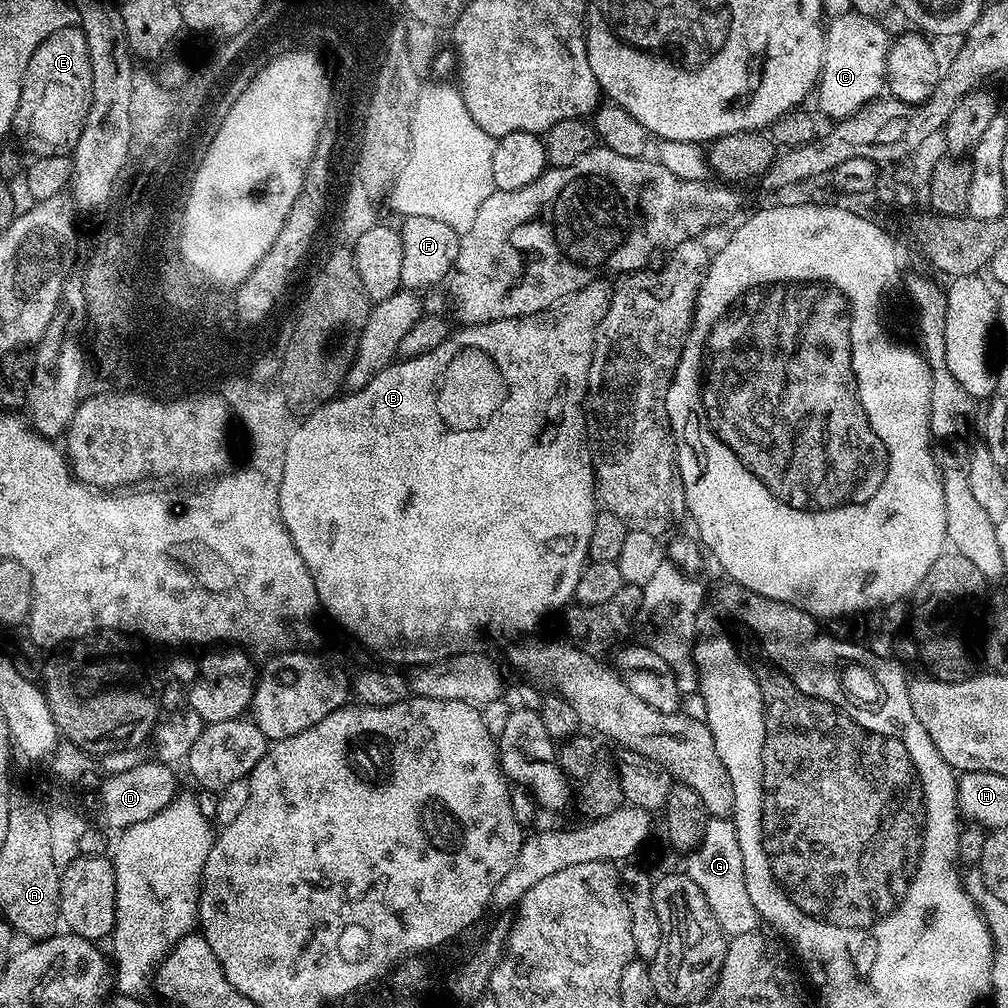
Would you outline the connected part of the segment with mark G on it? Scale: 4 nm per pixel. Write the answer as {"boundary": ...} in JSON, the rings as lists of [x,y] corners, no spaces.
{"boundary":[[[731,818],[709,819],[705,836],[687,858],[688,877],[698,882],[698,890],[706,894],[706,902],[710,902],[710,910],[714,910],[714,918],[718,918],[724,935],[731,938],[757,931],[758,917],[754,902],[750,902],[750,893],[746,891],[746,874],[742,866],[742,850],[738,846],[736,821]]]}

